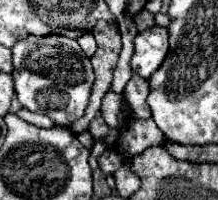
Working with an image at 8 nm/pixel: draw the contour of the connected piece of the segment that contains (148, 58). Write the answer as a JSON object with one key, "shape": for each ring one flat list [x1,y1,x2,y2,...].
{"shape":[[151,27,135,35,133,39,133,57,131,57,131,73,149,79,161,65,163,57,167,55,167,29,165,27]]}

